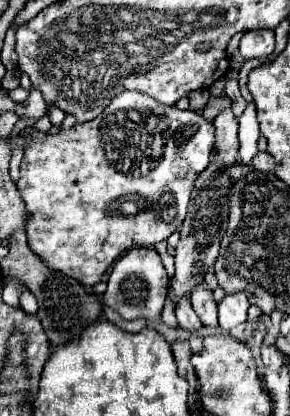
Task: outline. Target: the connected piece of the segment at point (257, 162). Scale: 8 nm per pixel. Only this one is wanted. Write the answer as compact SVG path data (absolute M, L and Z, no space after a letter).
M258 153L254 159L252 159L252 167L258 169L258 171L266 171L266 173L272 173L274 171L274 157L270 153Z

